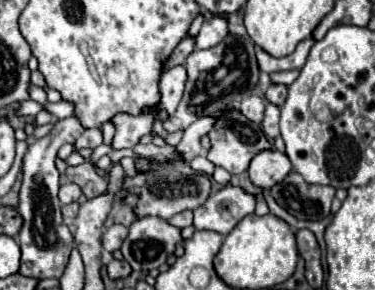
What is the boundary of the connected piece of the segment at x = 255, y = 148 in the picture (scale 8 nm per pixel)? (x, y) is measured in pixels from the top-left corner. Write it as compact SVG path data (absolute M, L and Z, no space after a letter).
M231 107L231 109L223 109L223 111L213 111L211 117L215 117L215 127L207 133L207 137L211 139L207 159L211 163L215 163L217 167L227 169L229 173L243 173L243 171L247 171L249 161L253 159L255 153L259 153L261 149L273 149L271 143L265 139L261 125L251 123L239 109Z

